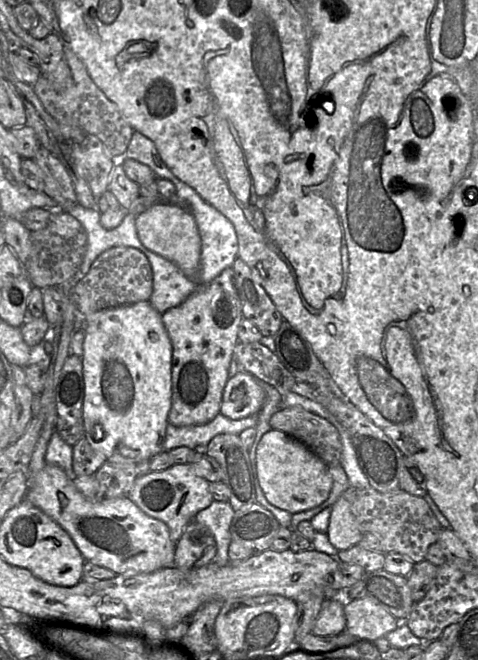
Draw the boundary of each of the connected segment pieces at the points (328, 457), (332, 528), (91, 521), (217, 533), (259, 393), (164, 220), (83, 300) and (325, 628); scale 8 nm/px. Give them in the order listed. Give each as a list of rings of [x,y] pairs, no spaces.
[[[300,406],[289,407],[274,413],[270,426],[303,443],[328,467],[341,464],[342,442],[339,433],[319,415]]]
[[[341,496],[332,506],[328,530],[330,543],[338,550],[357,545],[363,533],[359,530],[347,499]]]
[[[45,464],[38,473],[30,477],[25,499],[56,521],[70,535],[86,561],[107,568],[116,574],[127,571],[150,573],[174,565],[177,543],[171,540],[168,526],[163,521],[143,512],[129,496],[94,502],[77,489],[74,481],[61,467]]]
[[[213,501],[209,507],[199,511],[194,520],[205,525],[213,533],[217,553],[214,562],[219,566],[229,564],[228,548],[232,541],[230,526],[235,511],[228,501]]]
[[[244,370],[229,378],[223,391],[220,414],[233,420],[258,415],[266,400],[261,382]]]
[[[159,202],[136,216],[135,225],[138,238],[147,249],[174,263],[188,278],[197,277],[201,237],[192,213],[185,206]]]
[[[115,247],[102,253],[87,275],[75,285],[77,306],[83,319],[107,309],[150,301],[153,292],[153,272],[148,258],[132,247]]]
[[[328,598],[314,622],[312,633],[317,636],[338,636],[346,627],[344,599]]]

